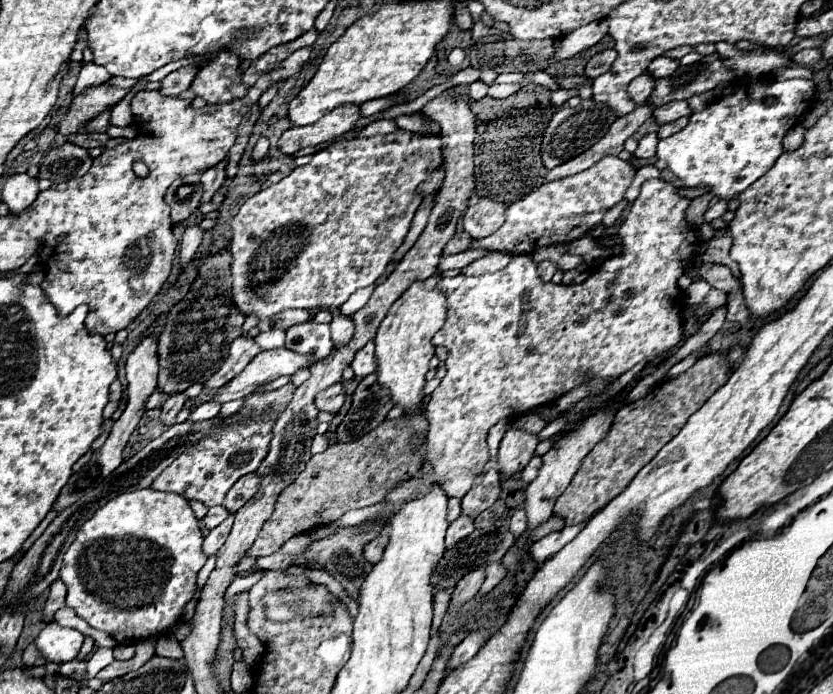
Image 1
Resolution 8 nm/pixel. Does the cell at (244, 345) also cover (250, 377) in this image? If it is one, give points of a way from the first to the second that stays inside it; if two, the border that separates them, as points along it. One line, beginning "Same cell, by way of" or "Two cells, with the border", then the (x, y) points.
Two cells, with the border (214, 393), (216, 393), (216, 389), (222, 388), (224, 385), (229, 384), (231, 380), (234, 380), (235, 376), (243, 372), (247, 364), (262, 351)

